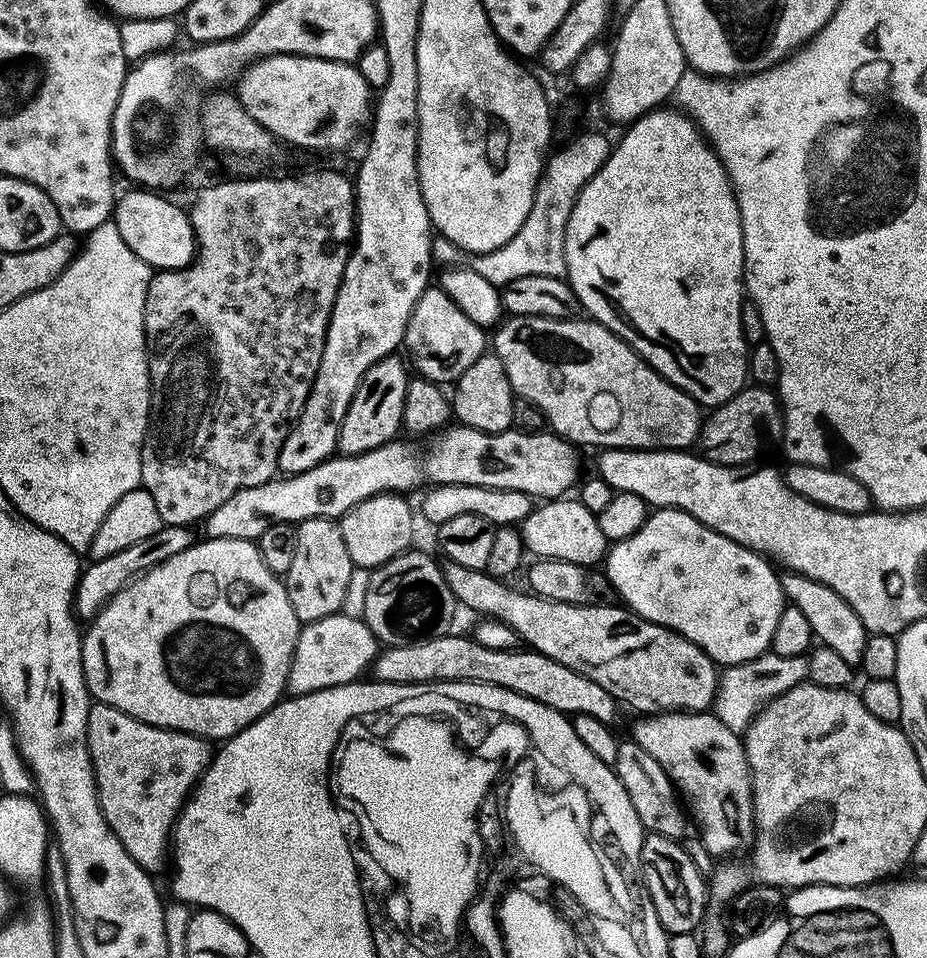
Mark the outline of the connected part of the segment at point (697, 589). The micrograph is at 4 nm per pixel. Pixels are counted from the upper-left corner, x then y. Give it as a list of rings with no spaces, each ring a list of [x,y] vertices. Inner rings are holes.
[[[660,510],[649,515],[647,522],[630,539],[611,545],[607,583],[616,587],[617,594],[624,599],[621,600],[623,607],[628,611],[686,637],[717,665],[735,666],[754,662],[771,649],[779,618],[786,607],[784,596],[780,593],[780,580],[772,573],[773,565],[763,555],[717,534],[710,534],[705,540],[700,536],[691,536],[692,527],[692,517],[682,511]],[[688,548],[692,551],[692,580],[688,580]],[[688,596],[696,600],[713,600],[716,605],[709,612],[704,608],[688,608]]]

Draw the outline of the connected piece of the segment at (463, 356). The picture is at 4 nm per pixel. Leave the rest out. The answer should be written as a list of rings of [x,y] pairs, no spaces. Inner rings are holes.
[[[439,286],[429,287],[422,294],[420,301],[414,306],[414,314],[408,323],[404,335],[403,347],[408,348],[411,363],[416,363],[416,368],[421,377],[432,384],[441,386],[456,386],[463,375],[479,359],[489,351],[490,336],[485,329],[480,328],[446,294]]]

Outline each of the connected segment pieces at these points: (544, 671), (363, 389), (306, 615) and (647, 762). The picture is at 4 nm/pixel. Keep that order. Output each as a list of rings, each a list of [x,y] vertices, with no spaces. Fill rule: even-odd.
[[[449,634],[426,642],[401,648],[390,648],[379,653],[374,673],[384,686],[391,684],[430,684],[437,682],[475,682],[493,684],[522,694],[540,704],[550,706],[569,717],[593,716],[598,722],[615,725],[618,702],[602,686],[579,676],[574,670],[554,662],[539,652],[499,652],[499,647],[487,648],[475,639]]]
[[[393,354],[376,363],[368,371],[359,386],[354,402],[340,427],[339,453],[346,456],[360,456],[372,452],[384,444],[397,439],[396,434],[403,429],[405,402],[412,381],[411,371],[407,370],[407,361],[401,355]]]
[[[327,517],[305,520],[297,527],[294,538],[291,568],[284,576],[289,604],[294,606],[295,614],[302,624],[312,624],[314,621],[324,619],[327,616],[337,615],[343,609],[341,607],[346,602],[352,576],[356,574],[356,567],[349,558],[344,535],[339,525]]]
[[[635,742],[621,743],[618,762],[614,767],[616,776],[622,786],[626,786],[626,794],[630,794],[630,802],[634,802],[634,810],[638,810],[638,818],[644,823],[645,829],[657,836],[665,836],[668,840],[683,841],[690,820],[666,770],[662,770],[662,766],[658,766],[658,762],[654,762],[654,758],[650,758],[650,754],[646,754],[646,750],[642,750],[642,746]]]

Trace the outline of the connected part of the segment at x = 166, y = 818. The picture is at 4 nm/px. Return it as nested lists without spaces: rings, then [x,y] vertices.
[[[96,710],[89,711],[86,729],[86,744],[92,750],[92,766],[96,770],[96,787],[104,805],[104,816],[114,834],[126,846],[130,858],[138,862],[149,874],[157,874],[170,860],[170,841],[174,836],[176,821],[184,811],[186,801],[191,797],[200,777],[208,771],[210,763],[209,745],[199,736],[189,736],[187,732],[170,732],[163,728],[149,728],[131,716],[112,714],[108,724],[112,728],[121,728],[124,733],[119,736],[112,732],[100,737],[100,716]]]

